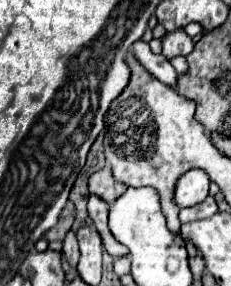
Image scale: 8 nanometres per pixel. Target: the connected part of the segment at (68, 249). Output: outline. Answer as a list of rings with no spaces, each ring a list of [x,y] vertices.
[[[70,230],[70,234],[66,234],[66,238],[64,238],[62,254],[66,256],[66,260],[68,260],[70,266],[76,266],[76,264],[78,264],[78,258],[80,258],[80,252],[78,252],[78,240],[76,240],[76,234],[74,234],[72,230]]]

